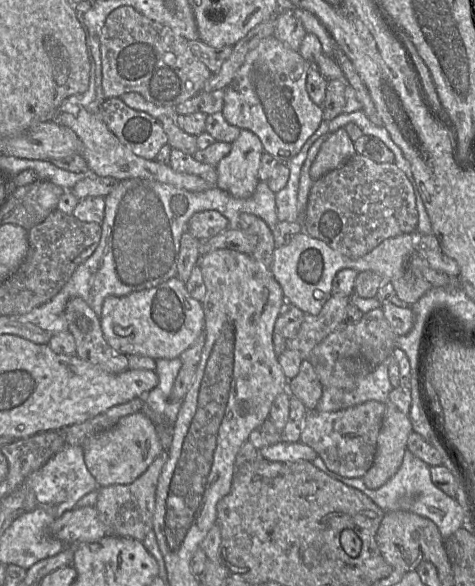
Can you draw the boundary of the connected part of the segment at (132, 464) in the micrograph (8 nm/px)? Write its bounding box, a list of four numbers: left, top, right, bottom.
[83,412,163,487]

